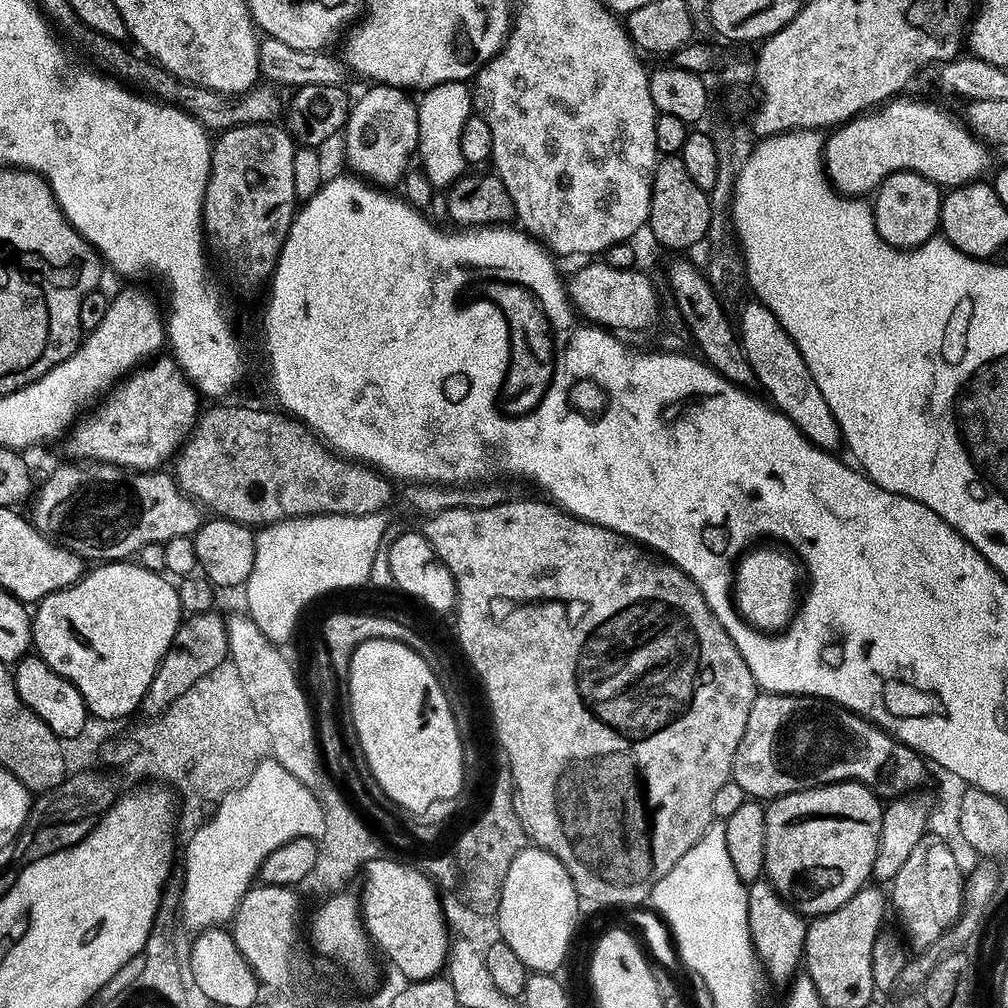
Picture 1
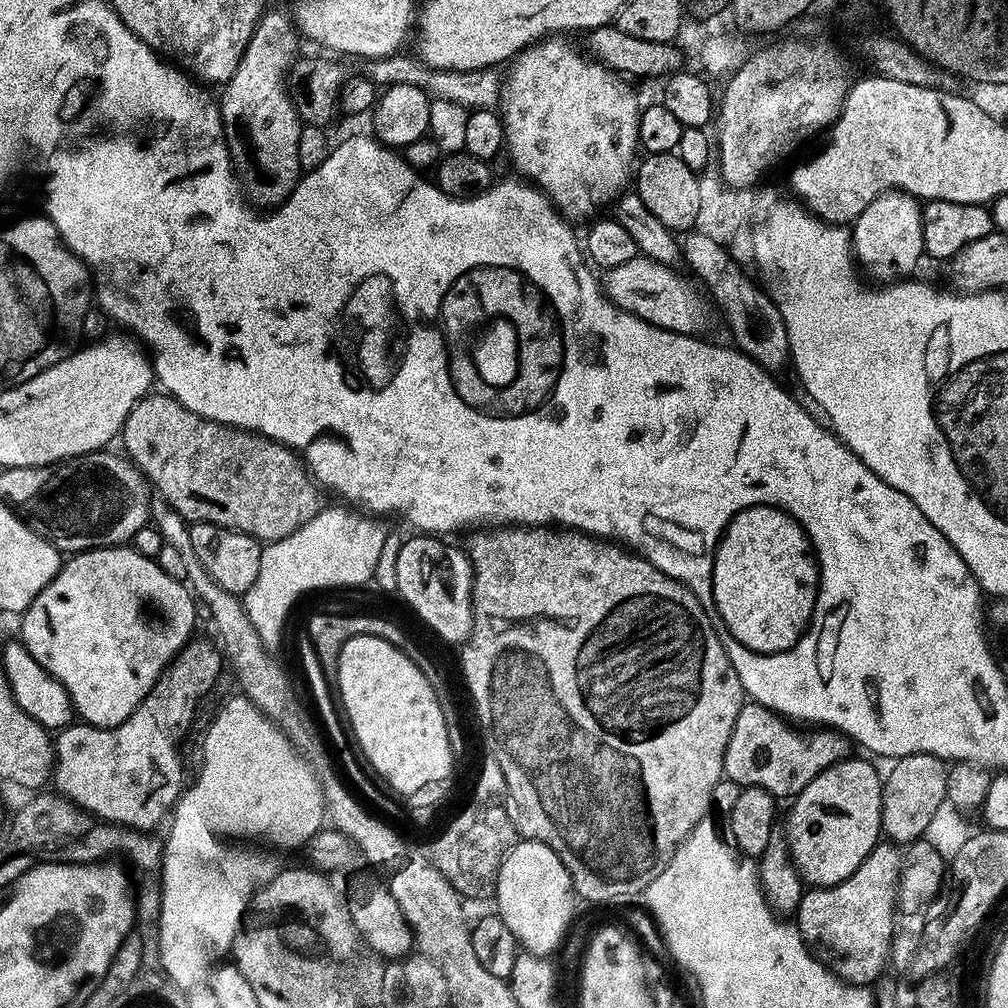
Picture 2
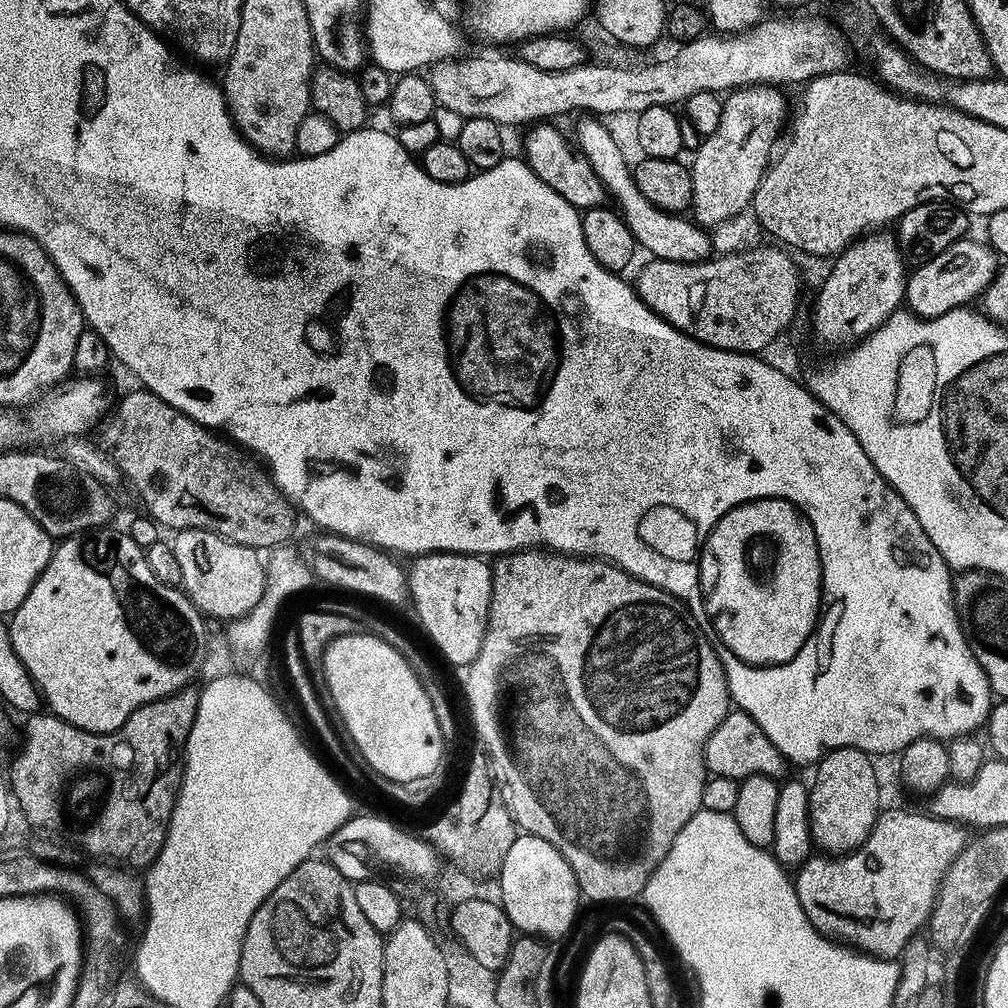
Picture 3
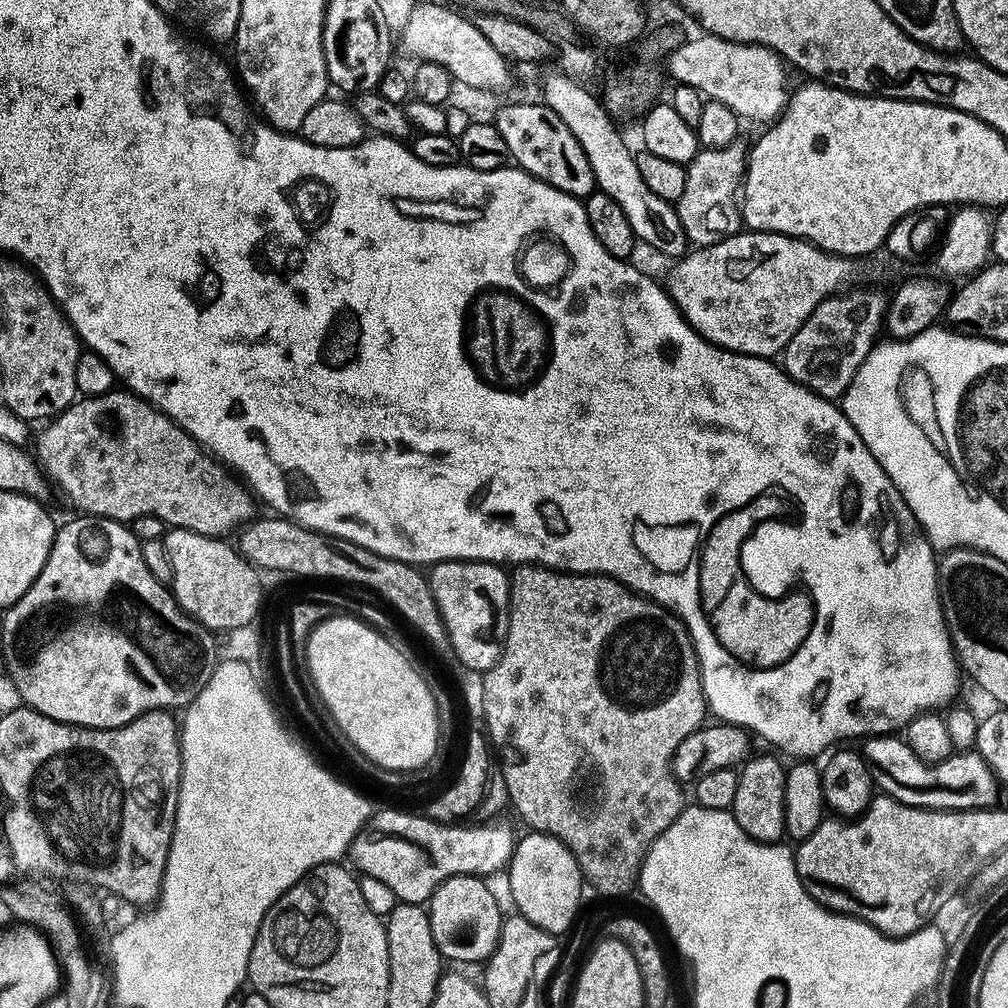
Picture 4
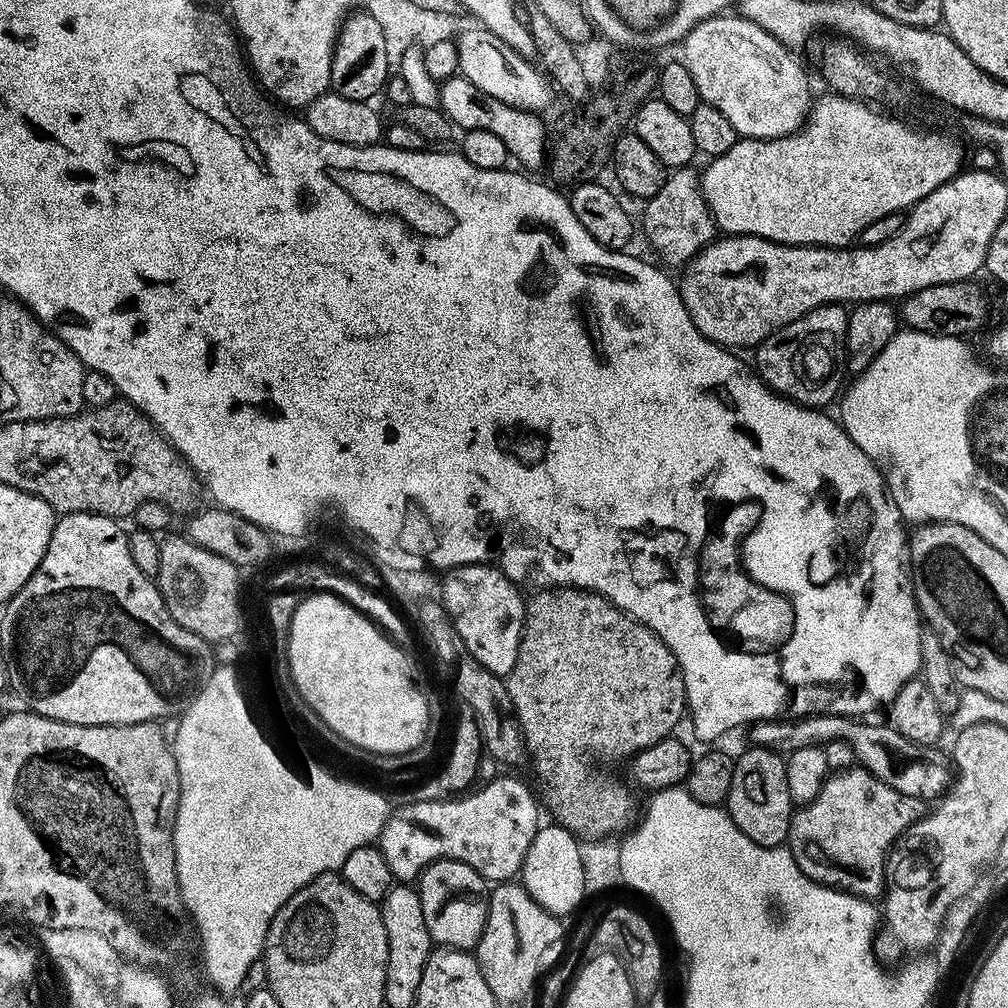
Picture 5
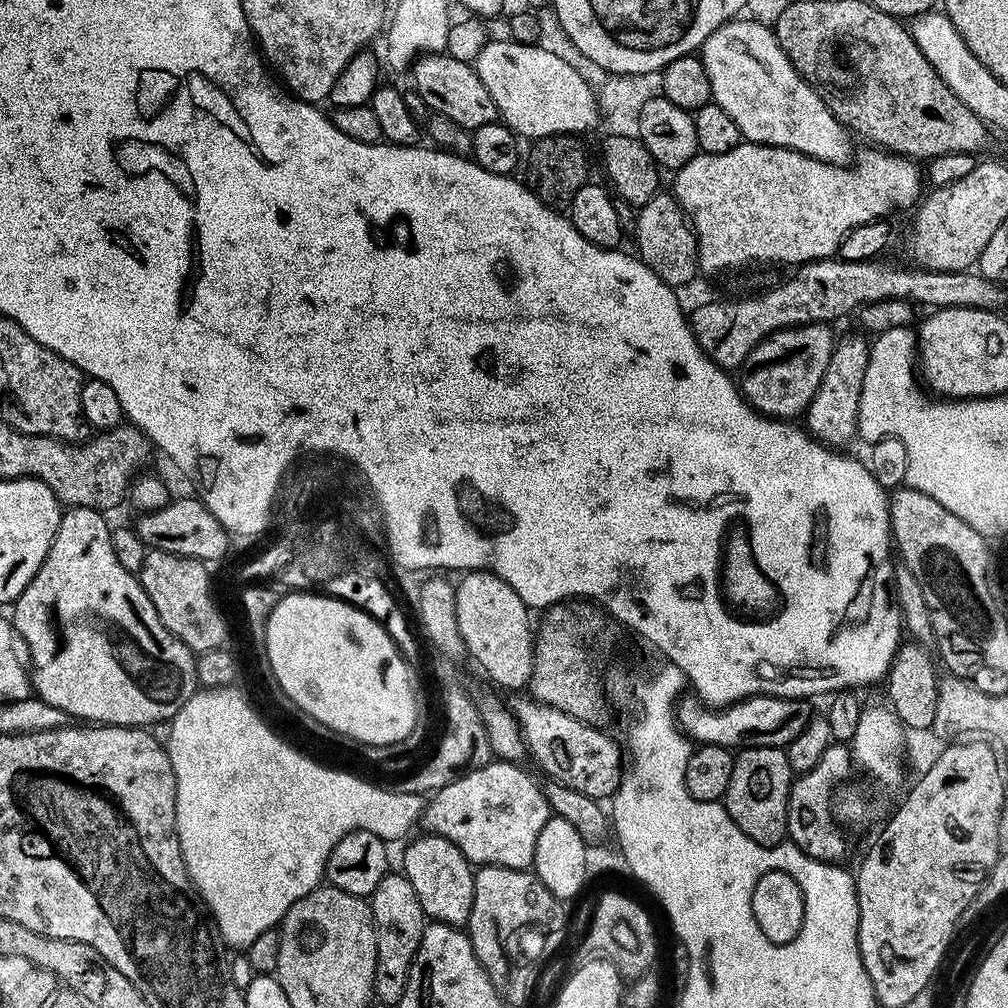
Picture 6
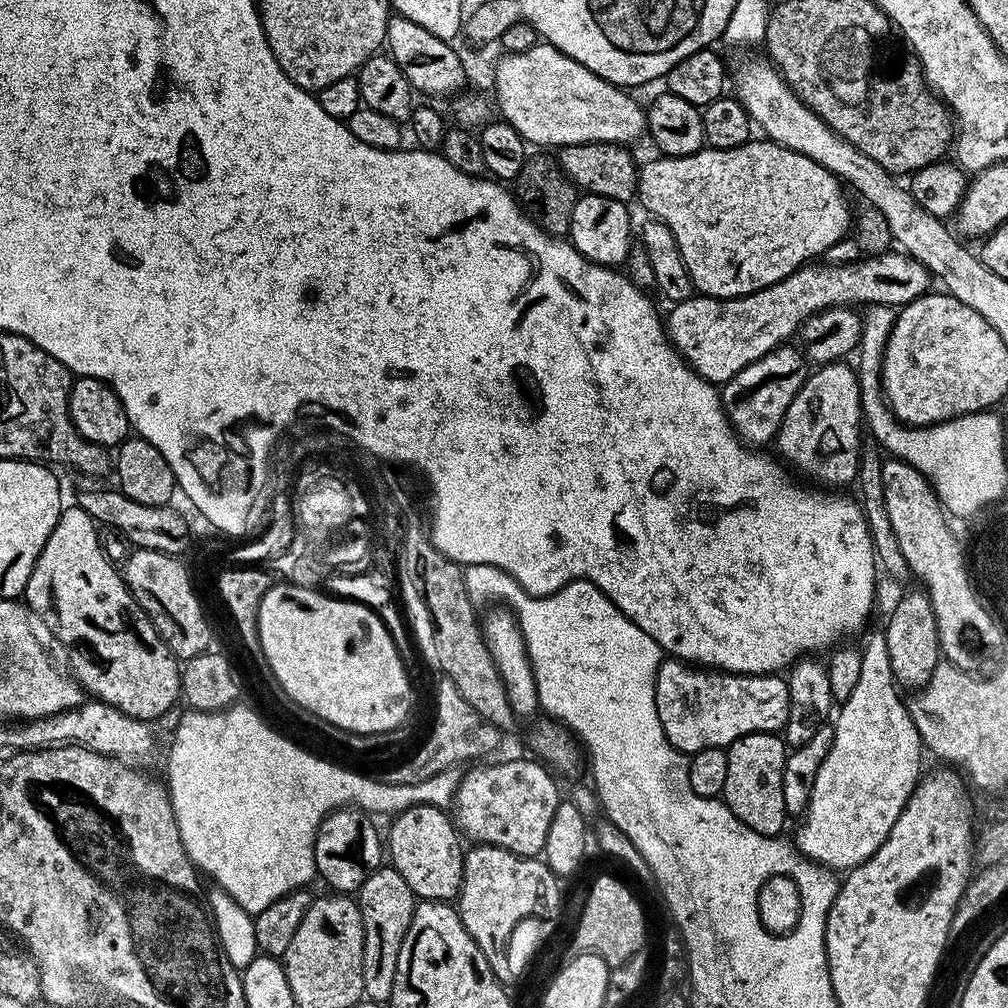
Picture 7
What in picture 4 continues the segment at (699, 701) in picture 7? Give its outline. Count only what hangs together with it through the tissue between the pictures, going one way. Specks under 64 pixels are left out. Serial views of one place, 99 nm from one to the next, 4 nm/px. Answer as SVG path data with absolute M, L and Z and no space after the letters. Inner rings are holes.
M899 735L870 736L863 741L862 755L871 765L875 787L885 796L893 796L898 802L915 808L933 808L935 812L962 812L965 810L987 810L997 803L998 781L983 756L975 750L953 751L945 760L928 764Z

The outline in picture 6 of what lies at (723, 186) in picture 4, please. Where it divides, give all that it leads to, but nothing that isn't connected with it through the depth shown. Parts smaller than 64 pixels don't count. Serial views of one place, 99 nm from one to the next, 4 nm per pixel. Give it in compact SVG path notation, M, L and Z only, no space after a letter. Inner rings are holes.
M667 191L656 193L650 202L646 202L635 213L636 215L636 248L639 259L648 265L662 282L672 288L683 289L683 284L691 282L698 276L698 261L696 259L696 233L691 223L684 215L684 209L677 202L676 197Z

